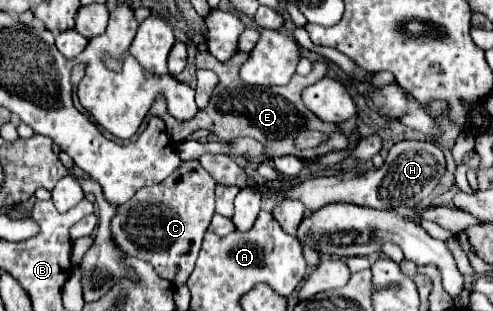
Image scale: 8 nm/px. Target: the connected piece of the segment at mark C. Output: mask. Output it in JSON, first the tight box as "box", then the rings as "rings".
{"box":[110,161,214,287],"rings":[[[198,161],[180,163],[174,175],[162,183],[138,189],[130,201],[116,207],[110,223],[114,245],[124,255],[150,263],[162,279],[176,287],[184,285],[194,269],[202,237],[214,215],[214,187],[214,179]]]}

